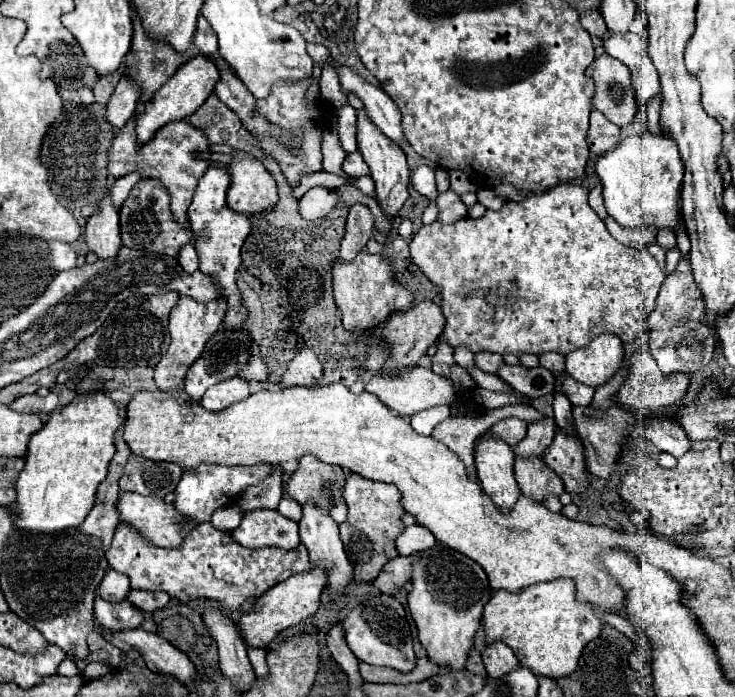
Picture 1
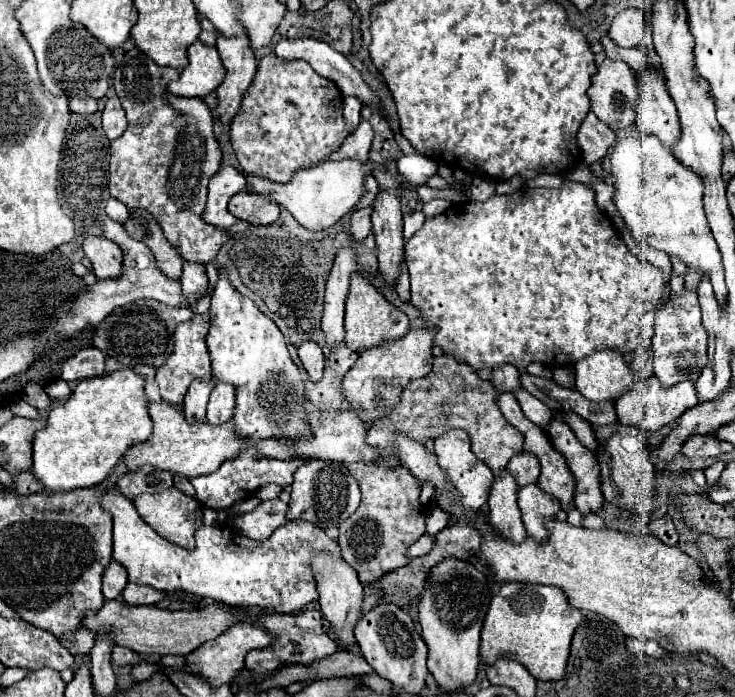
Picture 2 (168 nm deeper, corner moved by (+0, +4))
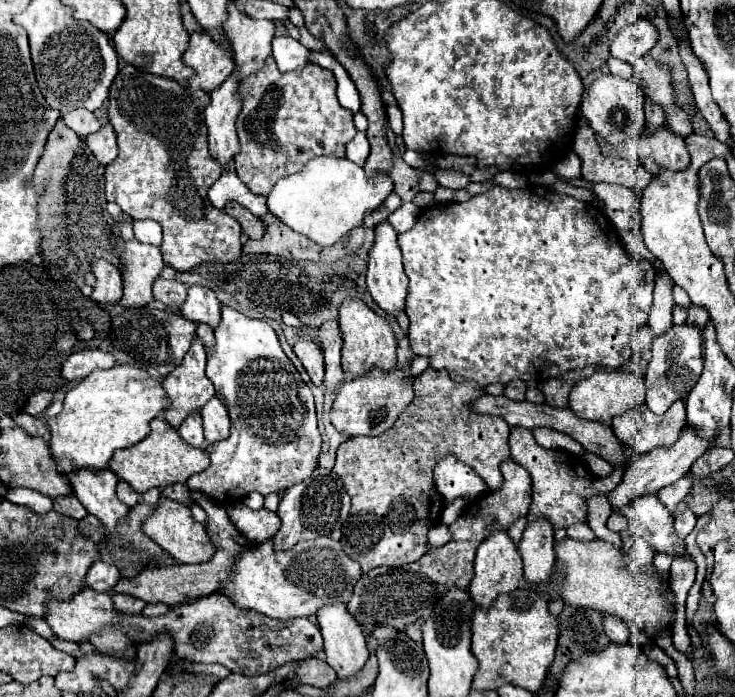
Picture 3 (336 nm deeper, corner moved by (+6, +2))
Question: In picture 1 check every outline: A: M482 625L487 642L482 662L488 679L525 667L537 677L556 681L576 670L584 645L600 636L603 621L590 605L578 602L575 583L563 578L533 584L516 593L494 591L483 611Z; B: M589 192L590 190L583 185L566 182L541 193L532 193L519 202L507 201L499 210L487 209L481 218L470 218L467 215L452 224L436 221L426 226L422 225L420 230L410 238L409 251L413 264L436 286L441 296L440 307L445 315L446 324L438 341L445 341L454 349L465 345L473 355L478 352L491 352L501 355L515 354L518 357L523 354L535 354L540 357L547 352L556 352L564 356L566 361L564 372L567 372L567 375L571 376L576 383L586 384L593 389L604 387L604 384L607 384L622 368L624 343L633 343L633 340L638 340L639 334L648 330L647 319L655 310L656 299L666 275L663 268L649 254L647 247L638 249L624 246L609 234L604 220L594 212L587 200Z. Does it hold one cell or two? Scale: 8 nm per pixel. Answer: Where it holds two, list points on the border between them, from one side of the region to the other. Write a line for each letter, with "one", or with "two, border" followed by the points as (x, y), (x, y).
A: two, border (487, 645), (494, 641), (501, 641), (512, 651), (518, 659), (520, 666)
B: two, border (623, 343), (616, 335), (605, 332), (594, 337), (584, 347), (578, 347), (564, 356)

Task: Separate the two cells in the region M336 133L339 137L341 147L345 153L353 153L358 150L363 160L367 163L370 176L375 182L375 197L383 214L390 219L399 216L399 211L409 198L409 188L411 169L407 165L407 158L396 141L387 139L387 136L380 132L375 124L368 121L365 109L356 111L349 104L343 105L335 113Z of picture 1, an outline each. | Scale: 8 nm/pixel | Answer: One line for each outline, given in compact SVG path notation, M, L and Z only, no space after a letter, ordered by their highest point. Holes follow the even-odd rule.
M349 104L343 105L335 113L336 133L341 147L345 153L353 153L358 150L357 145L357 111Z
M365 109L357 111L357 145L358 151L362 155L363 160L367 163L370 170L370 176L375 182L375 197L383 214L390 219L399 216L399 211L403 208L403 204L409 198L409 188L411 169L407 165L407 158L401 149L400 144L396 141L387 139L387 136L380 132L375 124L368 121Z

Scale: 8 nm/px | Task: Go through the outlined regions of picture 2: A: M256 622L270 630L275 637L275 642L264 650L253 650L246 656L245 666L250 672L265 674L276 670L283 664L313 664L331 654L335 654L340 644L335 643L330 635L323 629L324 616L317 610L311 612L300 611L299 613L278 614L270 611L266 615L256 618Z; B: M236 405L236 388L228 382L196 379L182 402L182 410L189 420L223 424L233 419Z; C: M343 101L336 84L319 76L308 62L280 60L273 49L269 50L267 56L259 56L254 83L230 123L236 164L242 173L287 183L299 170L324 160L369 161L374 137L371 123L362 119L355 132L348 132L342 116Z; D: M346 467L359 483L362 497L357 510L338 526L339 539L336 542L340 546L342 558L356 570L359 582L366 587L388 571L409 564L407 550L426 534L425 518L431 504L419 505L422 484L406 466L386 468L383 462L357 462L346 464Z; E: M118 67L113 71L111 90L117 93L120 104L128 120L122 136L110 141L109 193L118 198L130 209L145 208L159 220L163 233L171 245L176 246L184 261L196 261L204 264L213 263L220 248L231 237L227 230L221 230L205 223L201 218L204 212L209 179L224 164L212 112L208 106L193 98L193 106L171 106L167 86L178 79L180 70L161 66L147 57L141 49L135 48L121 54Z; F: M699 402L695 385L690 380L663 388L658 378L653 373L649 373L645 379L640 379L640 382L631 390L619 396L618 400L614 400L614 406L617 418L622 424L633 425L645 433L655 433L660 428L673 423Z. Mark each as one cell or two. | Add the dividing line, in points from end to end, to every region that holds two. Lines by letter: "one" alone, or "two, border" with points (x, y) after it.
A: one
B: two, border (216, 381), (210, 391), (206, 404), (206, 420)
C: two, border (349, 132), (339, 147), (324, 159)
D: one
E: one
F: one

